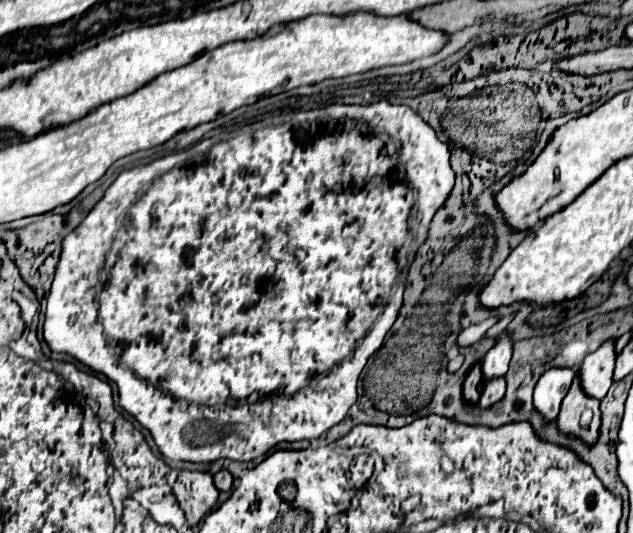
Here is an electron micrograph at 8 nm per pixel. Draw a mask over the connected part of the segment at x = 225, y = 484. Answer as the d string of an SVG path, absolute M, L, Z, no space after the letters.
M220 470L218 474L214 474L214 486L220 492L228 492L232 488L232 474L228 470Z

